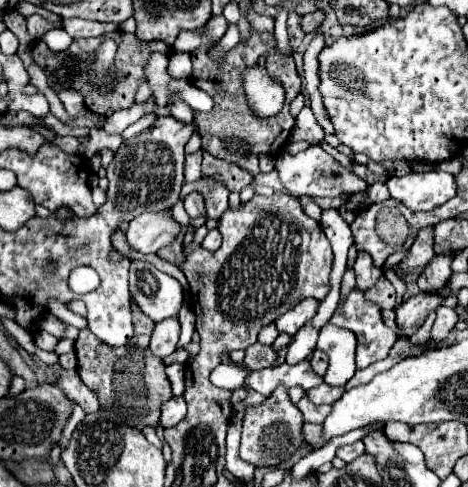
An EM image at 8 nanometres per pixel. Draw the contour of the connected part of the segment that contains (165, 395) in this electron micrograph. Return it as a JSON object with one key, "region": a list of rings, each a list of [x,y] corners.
{"region":[[[133,304],[133,322],[135,322],[135,338],[121,348],[111,348],[101,344],[89,328],[79,332],[75,340],[77,352],[77,372],[87,388],[97,390],[97,398],[103,410],[115,412],[123,418],[123,422],[135,430],[143,430],[145,426],[157,428],[161,424],[161,406],[173,398],[171,382],[165,374],[163,360],[155,358],[149,350],[149,338],[155,322],[147,318],[135,304]]]}

